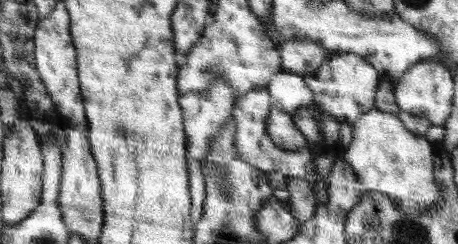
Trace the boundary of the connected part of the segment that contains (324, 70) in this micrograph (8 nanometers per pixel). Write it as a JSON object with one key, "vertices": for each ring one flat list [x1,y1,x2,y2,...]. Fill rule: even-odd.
{"vertices":[[350,52,335,53,334,57,322,61,318,71,302,76,313,91,317,103,339,122,346,120,350,125,354,125,360,116,364,116,374,107,374,101,377,101,374,95,377,95,381,80,381,75,369,62]]}

